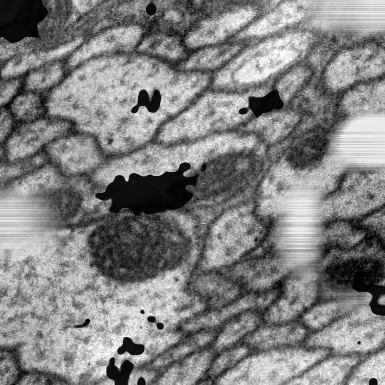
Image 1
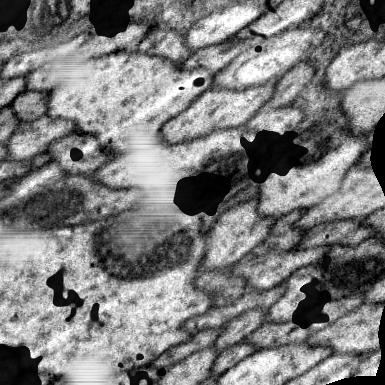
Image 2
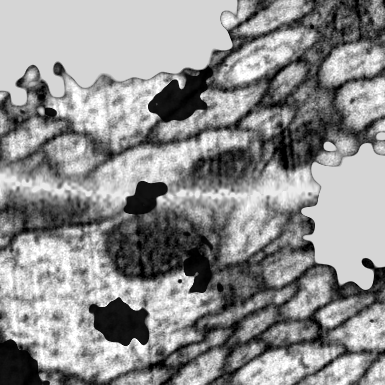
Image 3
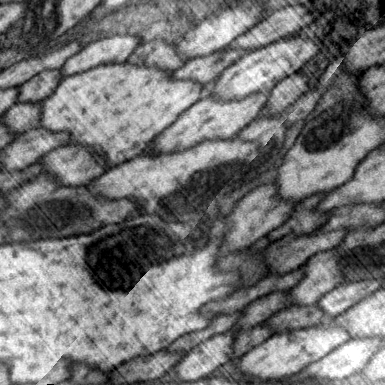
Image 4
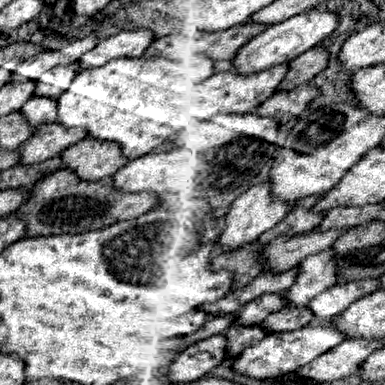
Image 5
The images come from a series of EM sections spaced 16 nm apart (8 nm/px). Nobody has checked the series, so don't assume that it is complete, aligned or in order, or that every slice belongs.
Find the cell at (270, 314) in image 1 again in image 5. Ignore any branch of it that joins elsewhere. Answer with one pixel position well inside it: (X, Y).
(316, 275)

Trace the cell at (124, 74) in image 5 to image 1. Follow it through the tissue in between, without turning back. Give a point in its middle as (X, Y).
(121, 101)

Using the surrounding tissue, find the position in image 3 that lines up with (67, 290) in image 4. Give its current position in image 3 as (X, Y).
(90, 277)

